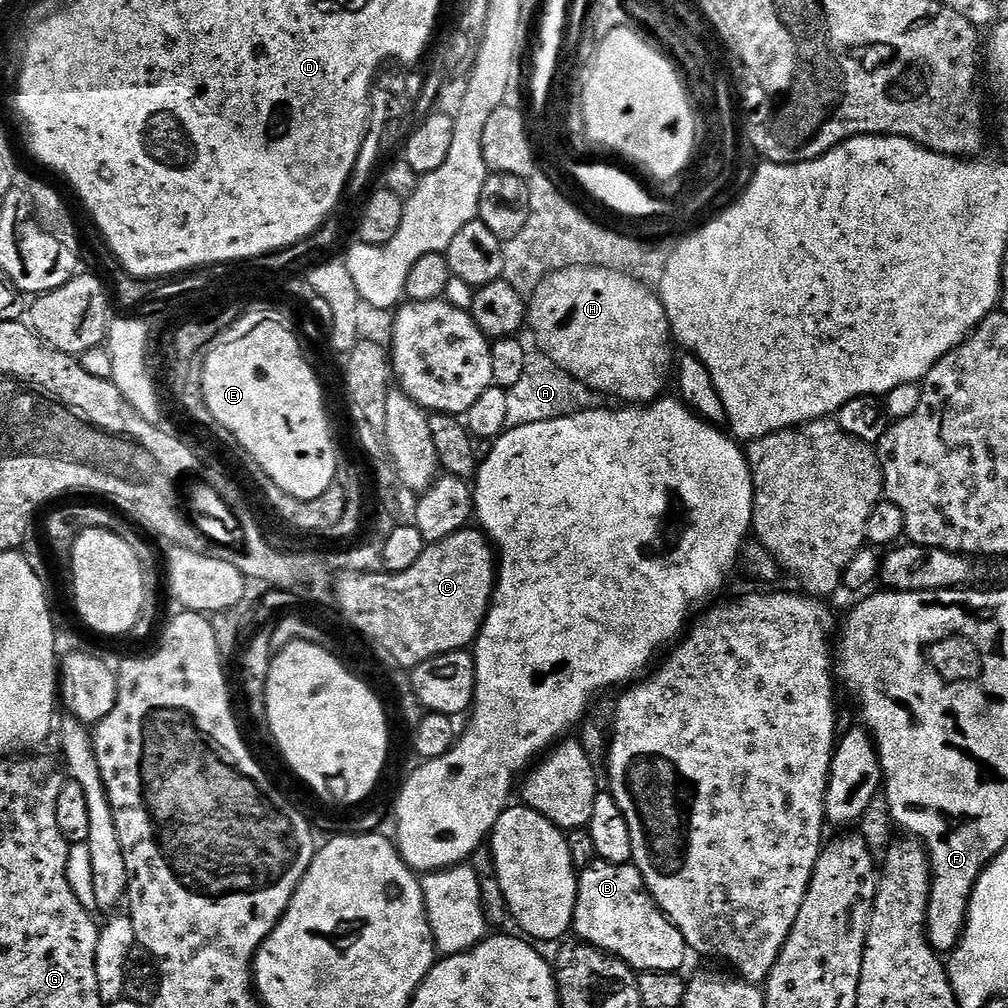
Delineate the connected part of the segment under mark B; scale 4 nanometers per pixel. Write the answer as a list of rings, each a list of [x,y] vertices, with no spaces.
[[[597,859],[588,869],[579,873],[576,881],[576,909],[572,919],[572,928],[579,939],[595,948],[601,948],[610,956],[625,960],[637,973],[641,972],[680,972],[683,969],[684,955],[690,949],[682,934],[668,921],[662,909],[656,905],[648,888],[644,885],[642,874],[632,864],[608,864]]]

